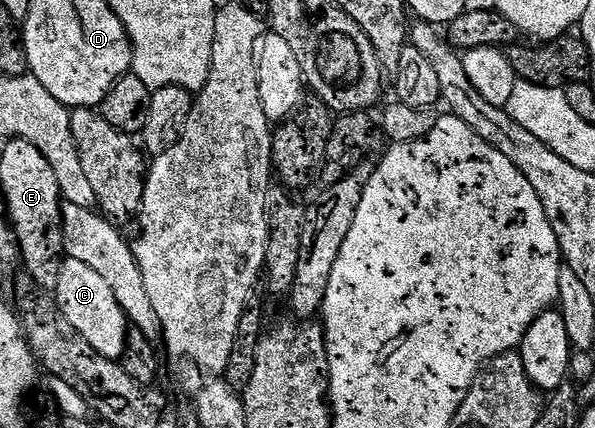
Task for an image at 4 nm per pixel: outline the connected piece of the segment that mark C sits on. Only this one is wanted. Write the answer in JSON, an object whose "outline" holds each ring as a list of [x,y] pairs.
{"outline":[[[69,257],[62,260],[62,272],[56,288],[58,307],[72,321],[72,329],[92,345],[96,353],[115,361],[121,360],[126,348],[126,328],[128,320],[124,309],[120,309],[120,301],[112,294],[112,289],[100,277],[100,273],[88,269],[84,261],[76,261]]]}

